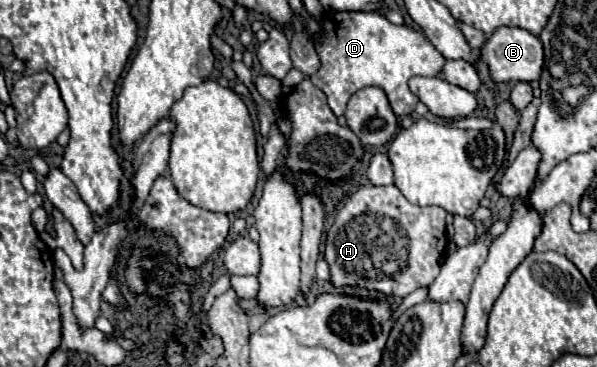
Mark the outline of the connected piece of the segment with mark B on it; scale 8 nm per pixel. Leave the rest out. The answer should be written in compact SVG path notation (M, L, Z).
M501 26L493 36L487 38L481 58L487 64L495 82L533 82L541 76L543 70L543 44L541 40L517 26Z

